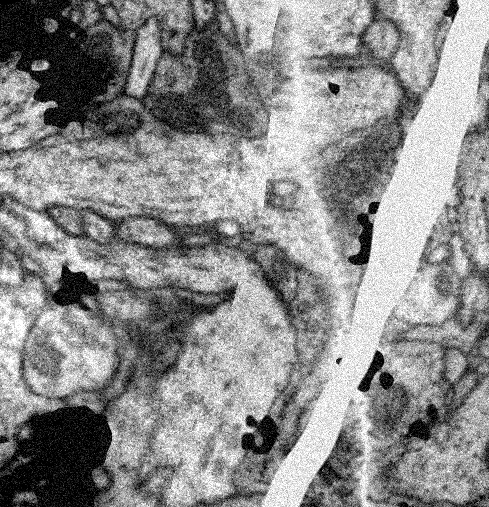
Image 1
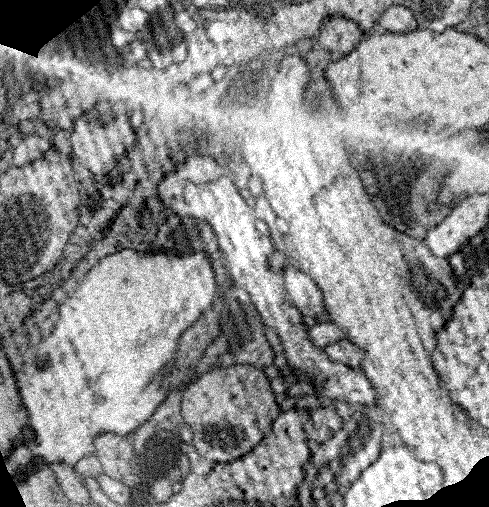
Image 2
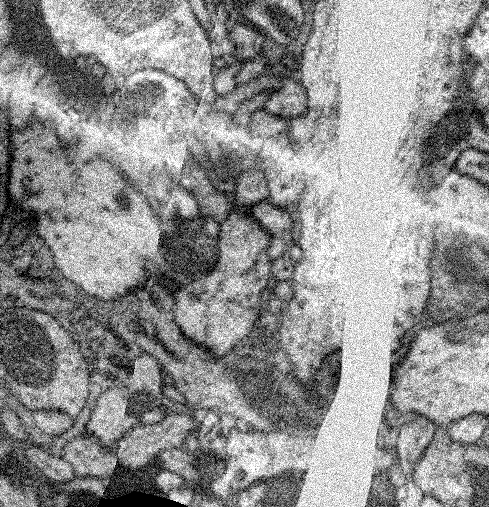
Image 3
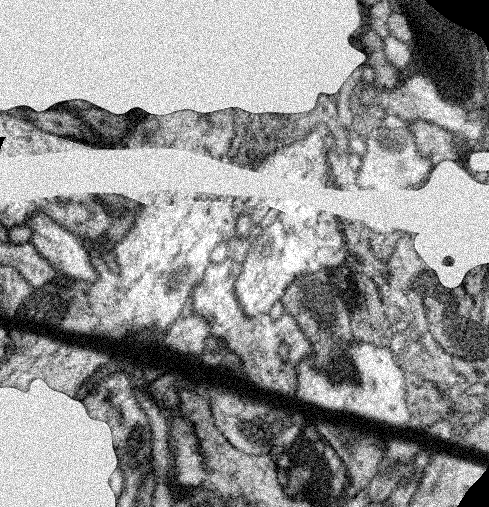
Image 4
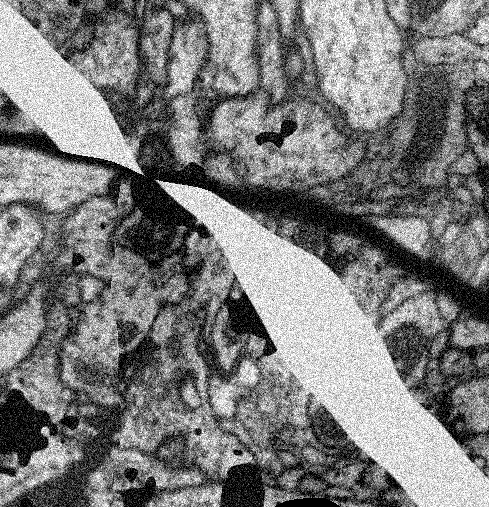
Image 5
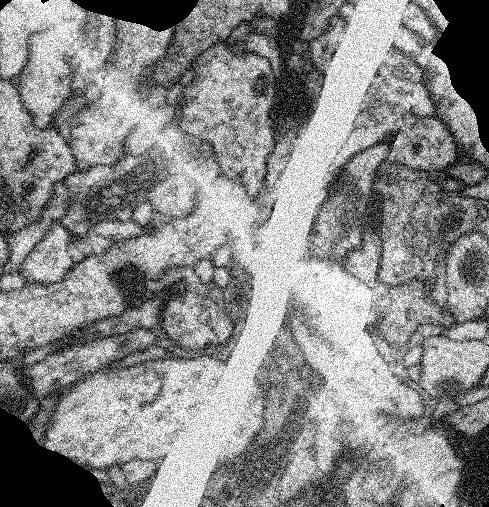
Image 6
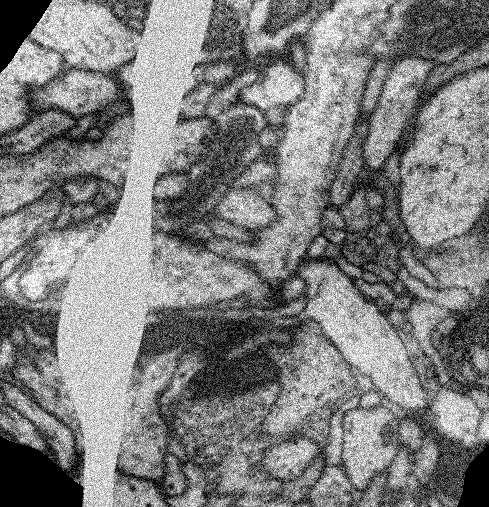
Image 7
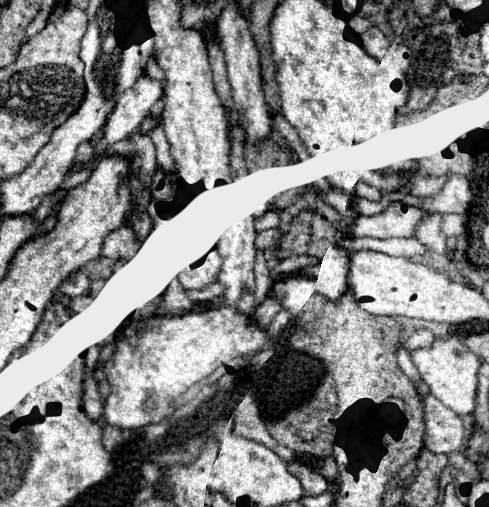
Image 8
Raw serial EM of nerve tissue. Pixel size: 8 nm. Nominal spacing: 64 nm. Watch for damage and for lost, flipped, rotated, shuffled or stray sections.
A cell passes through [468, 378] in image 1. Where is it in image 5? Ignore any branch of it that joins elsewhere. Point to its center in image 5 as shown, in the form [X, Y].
[455, 362]

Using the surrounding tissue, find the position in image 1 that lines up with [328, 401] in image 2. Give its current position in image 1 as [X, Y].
[29, 254]

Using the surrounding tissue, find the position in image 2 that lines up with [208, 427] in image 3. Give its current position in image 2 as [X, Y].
[175, 81]

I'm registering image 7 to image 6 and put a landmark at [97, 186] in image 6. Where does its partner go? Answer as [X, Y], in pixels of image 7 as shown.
[218, 137]

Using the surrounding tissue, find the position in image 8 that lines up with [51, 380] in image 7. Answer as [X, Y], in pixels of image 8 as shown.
[184, 485]

